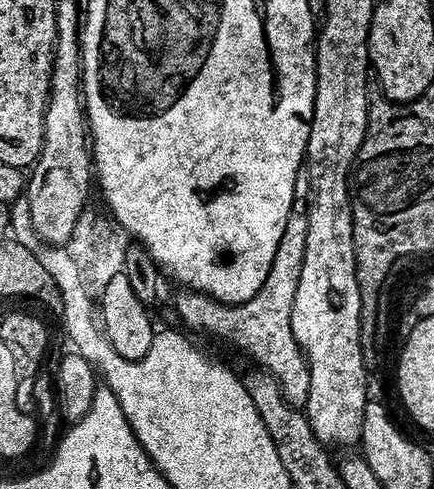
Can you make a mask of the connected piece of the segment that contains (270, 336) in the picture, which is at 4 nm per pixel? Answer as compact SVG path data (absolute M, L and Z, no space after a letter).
M299 185L284 236L280 236L280 248L276 248L276 256L268 272L268 280L264 280L260 292L256 292L252 300L233 304L218 302L204 292L185 288L175 289L174 294L175 312L192 329L243 350L254 361L251 363L273 374L286 399L299 408L305 407L308 388L312 388L306 353L300 348L296 336L292 336L292 304L296 300L296 288L300 285L300 272L304 268L304 248L308 244L309 200L309 185Z

